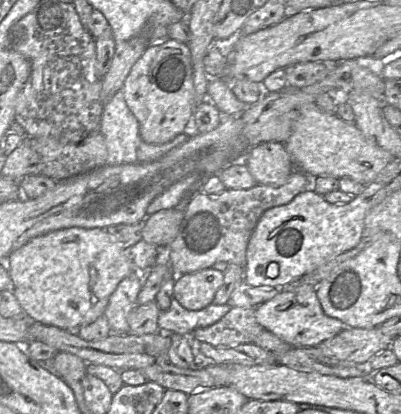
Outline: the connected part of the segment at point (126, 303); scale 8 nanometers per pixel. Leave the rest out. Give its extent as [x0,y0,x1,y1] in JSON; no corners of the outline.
[104,270,143,334]

